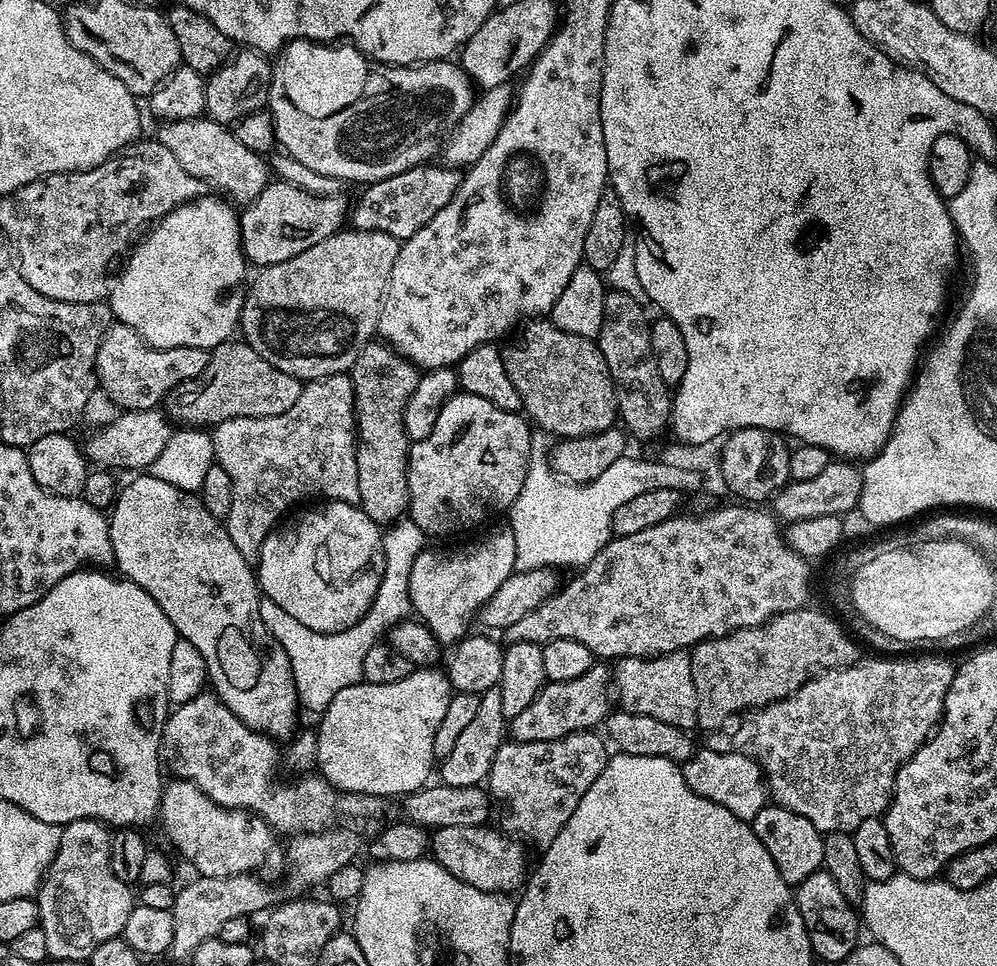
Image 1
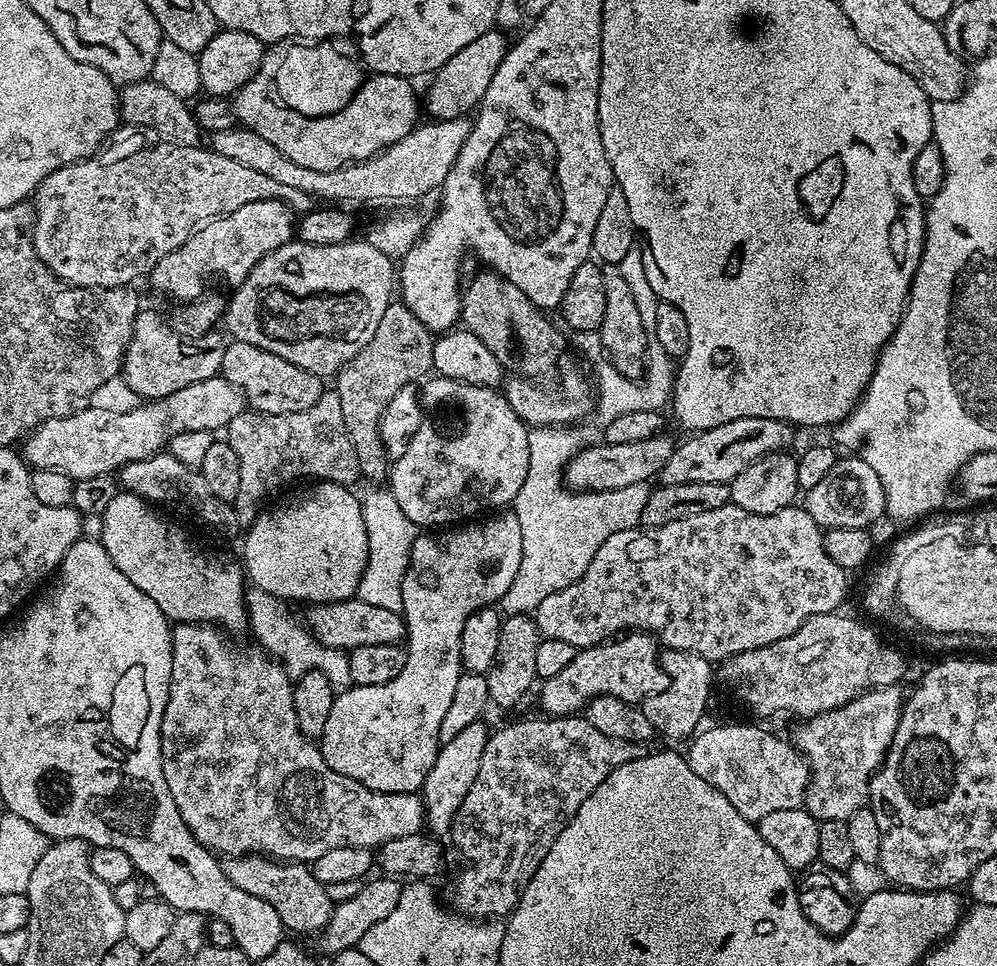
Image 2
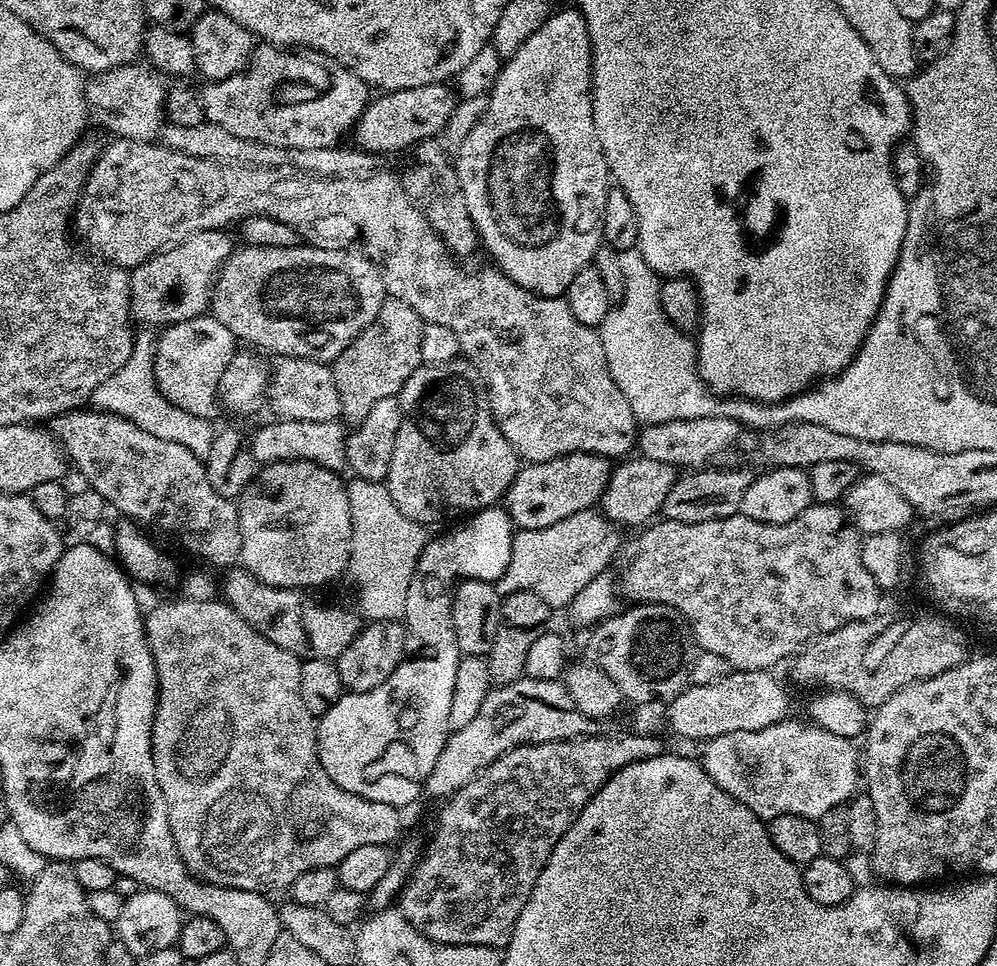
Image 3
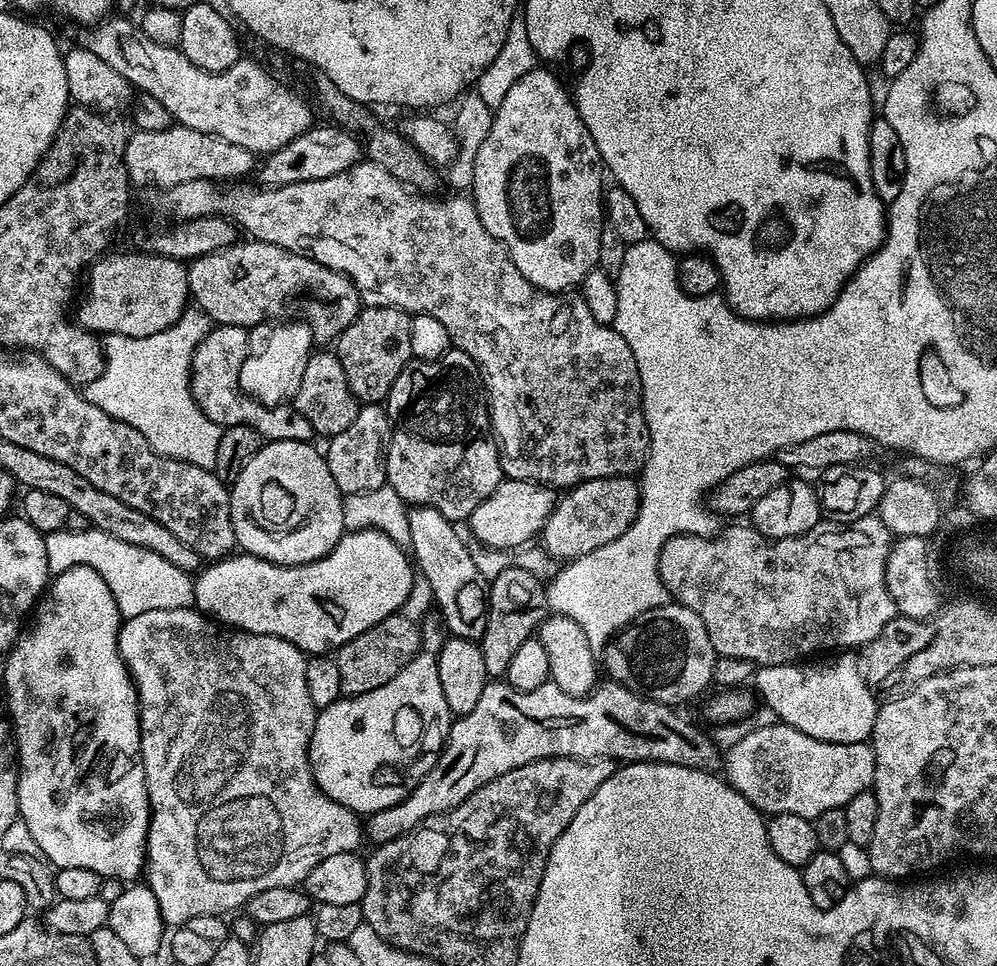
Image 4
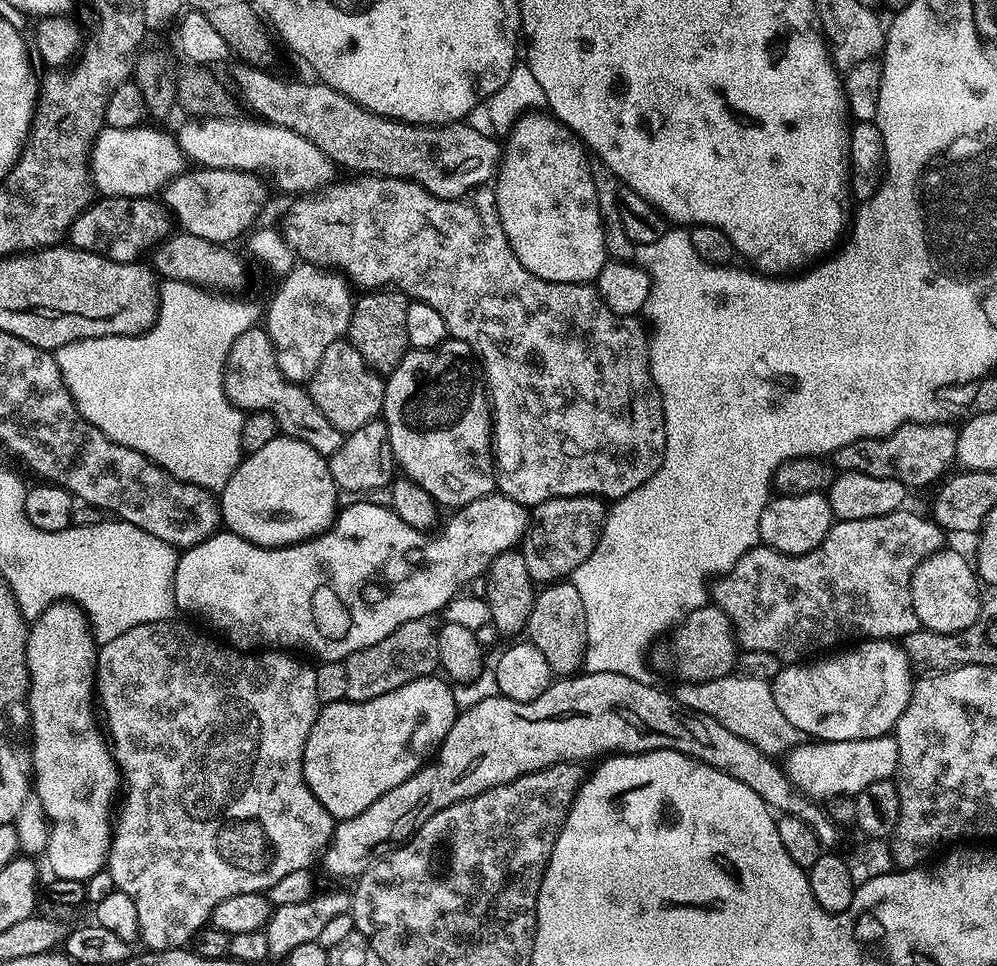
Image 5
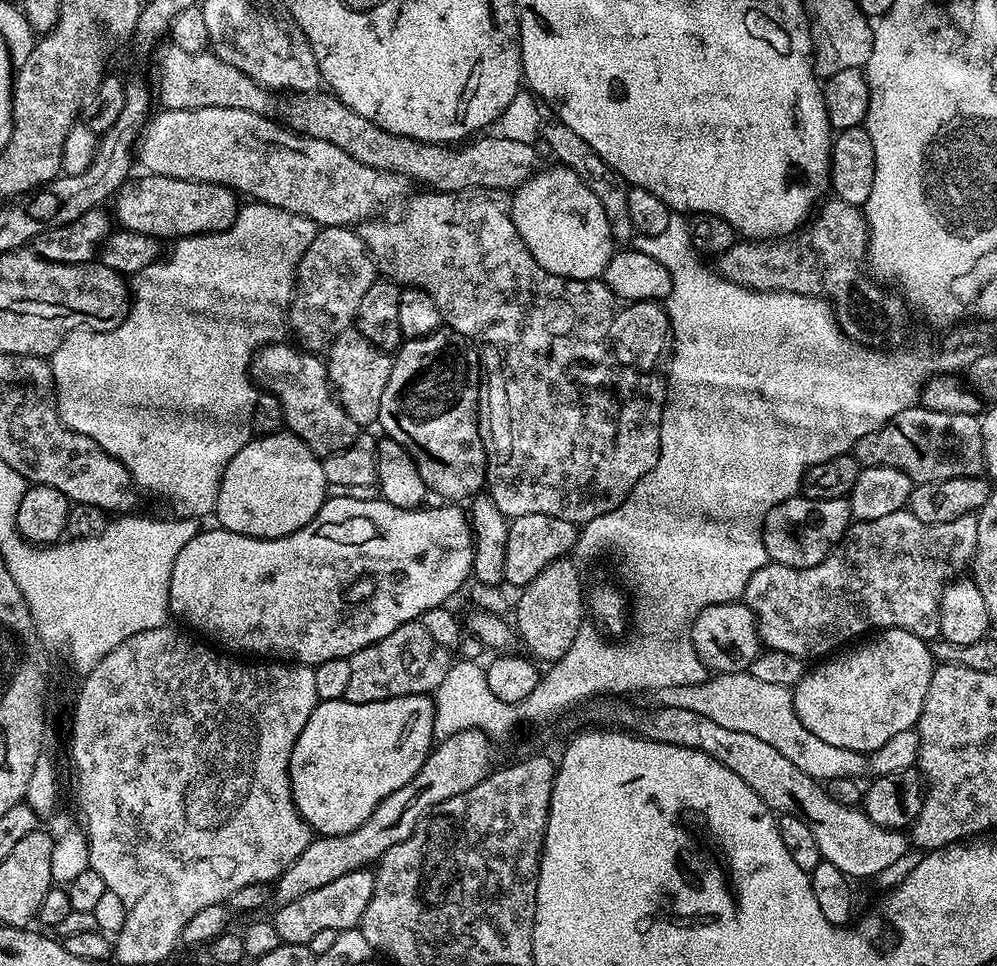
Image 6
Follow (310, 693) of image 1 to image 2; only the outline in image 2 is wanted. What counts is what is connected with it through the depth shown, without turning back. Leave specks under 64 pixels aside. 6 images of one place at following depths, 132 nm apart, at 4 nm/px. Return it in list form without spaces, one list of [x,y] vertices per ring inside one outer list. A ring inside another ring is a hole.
[[[384,486],[373,488],[376,488],[373,492],[363,493],[360,501],[362,522],[366,522],[368,561],[360,579],[358,599],[370,602],[370,606],[382,606],[386,610],[400,612],[404,607],[402,584],[418,529],[414,522],[410,522],[410,518],[406,518],[406,514],[402,514],[402,506],[398,506],[398,498],[394,498],[392,491]],[[255,586],[249,587],[244,593],[244,609],[248,612],[247,627],[252,628],[256,635],[255,643],[269,656],[279,660],[280,665],[288,671],[288,675],[295,678],[303,672],[321,672],[330,678],[333,689],[343,690],[353,687],[348,669],[347,655],[339,648],[331,648],[321,644],[303,623],[300,624],[292,617],[292,612],[285,601],[274,594]]]

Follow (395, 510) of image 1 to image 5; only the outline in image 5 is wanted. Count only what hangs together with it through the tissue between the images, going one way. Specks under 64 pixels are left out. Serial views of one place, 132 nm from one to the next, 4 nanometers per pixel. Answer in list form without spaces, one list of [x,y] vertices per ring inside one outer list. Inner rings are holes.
[[[372,290],[352,305],[352,317],[348,323],[347,339],[362,354],[371,368],[381,374],[393,372],[410,350],[406,338],[406,310],[410,300],[399,290]]]

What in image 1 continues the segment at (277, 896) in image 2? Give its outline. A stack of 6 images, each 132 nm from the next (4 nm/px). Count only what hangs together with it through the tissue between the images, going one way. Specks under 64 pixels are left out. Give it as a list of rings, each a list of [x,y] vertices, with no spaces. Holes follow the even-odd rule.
[[[169,779],[160,796],[160,815],[158,824],[164,827],[164,832],[177,850],[197,868],[200,876],[210,878],[226,878],[227,876],[247,876],[255,873],[264,863],[281,863],[282,852],[276,849],[277,833],[268,827],[268,823],[259,816],[243,811],[229,810],[215,804],[209,796],[202,794],[198,786],[189,780]]]

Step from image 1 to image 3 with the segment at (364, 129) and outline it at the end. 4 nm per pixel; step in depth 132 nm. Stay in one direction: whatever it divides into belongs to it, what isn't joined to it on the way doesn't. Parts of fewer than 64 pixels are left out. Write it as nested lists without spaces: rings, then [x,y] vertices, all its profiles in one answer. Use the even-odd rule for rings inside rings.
[[[261,43],[253,51],[247,68],[237,76],[208,82],[203,86],[205,88],[199,89],[198,95],[207,123],[217,124],[222,130],[228,130],[238,138],[265,144],[273,150],[289,148],[290,151],[301,154],[337,147],[343,141],[340,139],[355,129],[360,116],[370,103],[368,85],[350,69],[342,68],[335,62],[328,63],[296,50],[285,50],[283,47],[266,43]]]

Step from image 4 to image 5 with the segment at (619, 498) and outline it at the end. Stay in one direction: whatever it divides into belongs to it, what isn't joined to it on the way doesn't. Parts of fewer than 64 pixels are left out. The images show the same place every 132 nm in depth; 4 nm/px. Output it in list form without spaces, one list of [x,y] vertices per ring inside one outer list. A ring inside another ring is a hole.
[[[594,495],[550,498],[535,505],[528,518],[524,539],[518,545],[518,550],[526,558],[526,570],[532,581],[547,586],[571,577],[572,571],[582,566],[595,550],[605,515],[605,501]]]

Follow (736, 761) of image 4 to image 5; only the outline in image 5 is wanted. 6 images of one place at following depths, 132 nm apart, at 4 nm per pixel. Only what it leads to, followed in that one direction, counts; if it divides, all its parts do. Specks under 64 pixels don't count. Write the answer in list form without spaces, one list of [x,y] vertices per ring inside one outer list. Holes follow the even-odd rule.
[[[890,734],[874,739],[856,739],[836,743],[832,741],[802,742],[787,753],[785,760],[785,773],[793,787],[809,799],[822,802],[836,796],[856,795],[866,786],[870,786],[871,782],[893,777],[897,768],[898,748],[895,737]]]

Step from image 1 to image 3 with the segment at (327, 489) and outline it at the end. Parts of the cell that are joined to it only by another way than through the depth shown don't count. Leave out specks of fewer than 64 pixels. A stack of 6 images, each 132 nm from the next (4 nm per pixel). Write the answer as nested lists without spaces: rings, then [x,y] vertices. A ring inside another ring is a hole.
[[[279,418],[271,422],[273,424],[264,425],[250,436],[252,456],[257,465],[277,464],[279,460],[305,460],[337,474],[348,468],[348,437],[343,423],[336,420],[306,422]]]

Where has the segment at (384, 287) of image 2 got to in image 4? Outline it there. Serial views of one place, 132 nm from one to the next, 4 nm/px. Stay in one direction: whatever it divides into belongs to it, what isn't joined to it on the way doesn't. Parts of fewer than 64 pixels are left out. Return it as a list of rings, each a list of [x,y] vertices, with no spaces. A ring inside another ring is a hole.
[[[237,242],[232,245],[231,248],[223,248],[218,250],[214,254],[206,254],[205,256],[198,257],[197,260],[191,261],[187,265],[188,269],[188,290],[191,299],[194,301],[195,307],[199,308],[200,311],[208,315],[209,321],[215,322],[217,325],[222,324],[233,324],[234,326],[244,327],[250,329],[256,324],[267,324],[269,322],[287,322],[293,318],[299,318],[304,321],[305,324],[310,325],[312,328],[312,335],[317,341],[328,340],[331,341],[333,338],[338,338],[346,330],[346,326],[350,326],[350,322],[356,319],[356,315],[362,310],[362,293],[357,288],[356,283],[351,280],[348,276],[345,276],[343,272],[335,272],[333,268],[327,268],[322,266],[318,262],[314,262],[310,258],[305,256],[299,256],[294,254],[290,250],[285,248],[279,248],[273,244],[262,244],[259,242]]]

